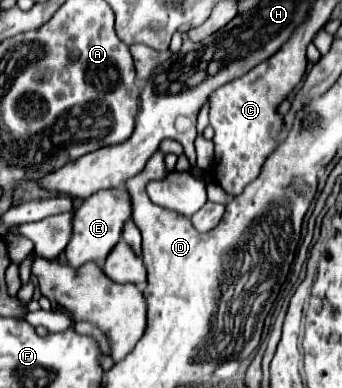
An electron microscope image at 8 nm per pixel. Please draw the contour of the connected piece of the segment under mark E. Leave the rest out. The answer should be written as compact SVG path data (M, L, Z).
M112 188L92 194L82 202L82 206L74 212L74 232L72 240L68 242L64 254L72 268L80 268L86 262L104 262L110 250L122 236L122 228L130 218L130 198L124 188Z

